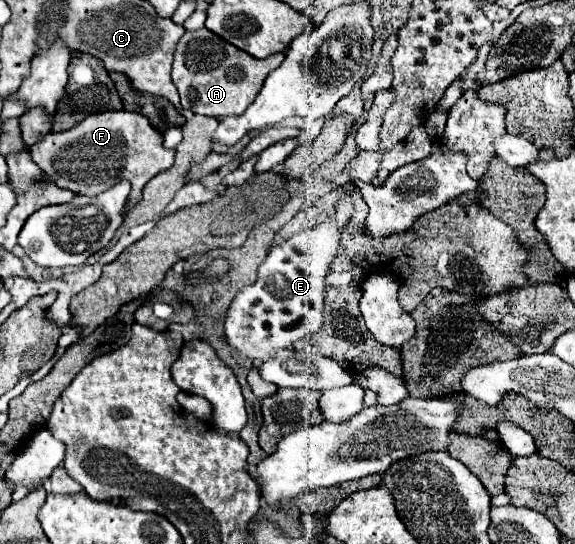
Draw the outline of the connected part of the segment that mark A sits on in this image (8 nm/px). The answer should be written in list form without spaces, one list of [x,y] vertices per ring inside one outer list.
[[[209,29],[185,33],[179,39],[173,61],[173,83],[181,95],[181,107],[197,115],[227,117],[241,115],[257,97],[263,79],[281,65],[285,53],[269,55],[267,59],[255,59],[249,53],[233,47]]]

